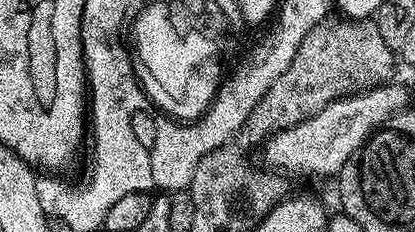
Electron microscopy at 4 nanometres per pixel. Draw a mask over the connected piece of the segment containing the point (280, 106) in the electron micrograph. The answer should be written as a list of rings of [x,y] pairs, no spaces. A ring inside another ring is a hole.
[[[342,21],[342,24],[326,26],[316,26],[308,37],[304,37],[292,65],[288,65],[288,69],[256,105],[248,124],[252,138],[265,140],[275,131],[287,131],[317,115],[326,104],[333,103],[351,90],[349,87],[354,83],[354,71],[366,79],[374,79],[370,81],[387,78],[385,75],[389,73],[394,59],[396,63],[396,55],[384,45],[375,27],[366,21]]]

